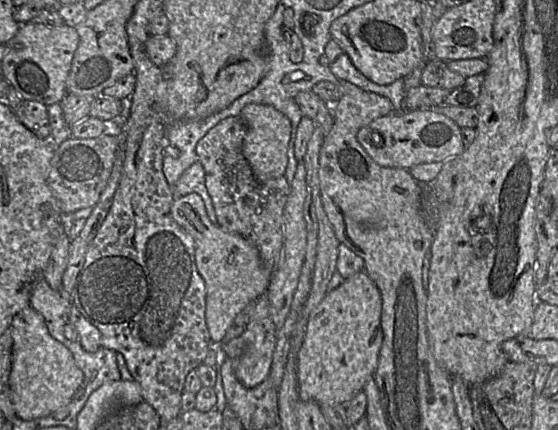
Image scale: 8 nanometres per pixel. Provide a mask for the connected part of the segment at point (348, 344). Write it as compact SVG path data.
M364 270L346 279L343 284L337 289L328 292L326 297L324 297L311 312L306 326L305 337L302 346L298 352L297 386L299 400L314 401L319 404L322 408L323 406L346 404L356 394L363 392L365 385L367 384L370 378L373 378L374 372L377 369L379 352L383 341L383 331L381 327L381 310L382 301L380 291L376 284L371 280L371 278L366 274Z

